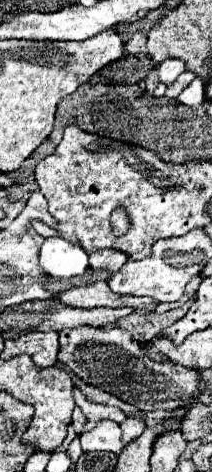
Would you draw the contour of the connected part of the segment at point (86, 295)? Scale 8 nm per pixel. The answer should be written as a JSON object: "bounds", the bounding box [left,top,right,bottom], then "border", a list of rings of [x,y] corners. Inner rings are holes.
{"bounds":[57,281,159,311],"border":[[[97,281],[91,285],[83,285],[83,287],[73,287],[69,291],[59,293],[57,299],[61,303],[73,305],[73,307],[131,307],[131,309],[153,311],[159,305],[159,301],[153,301],[151,297],[117,295],[109,289],[107,281]]]}

